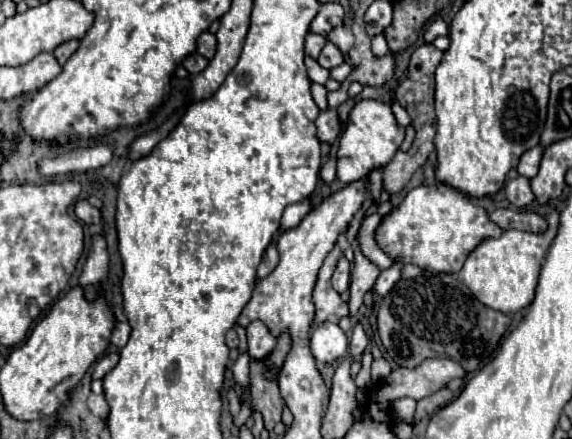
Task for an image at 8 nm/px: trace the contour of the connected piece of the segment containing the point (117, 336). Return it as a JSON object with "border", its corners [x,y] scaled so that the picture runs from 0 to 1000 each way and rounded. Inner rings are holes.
{"border":[[[203,736],[199,754],[196,754],[196,768],[192,768],[196,786],[203,786],[206,795],[213,795],[213,790],[224,781],[227,754],[231,754],[231,749],[227,749],[227,740],[224,740],[224,736]]]}

